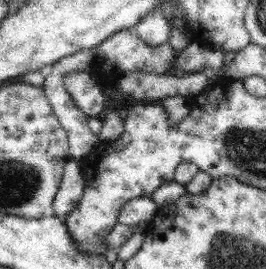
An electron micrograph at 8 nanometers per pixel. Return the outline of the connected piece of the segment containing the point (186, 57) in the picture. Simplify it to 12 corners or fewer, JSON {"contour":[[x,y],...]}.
{"contour":[[191,41],[176,57],[174,74],[222,69],[222,52]]}

